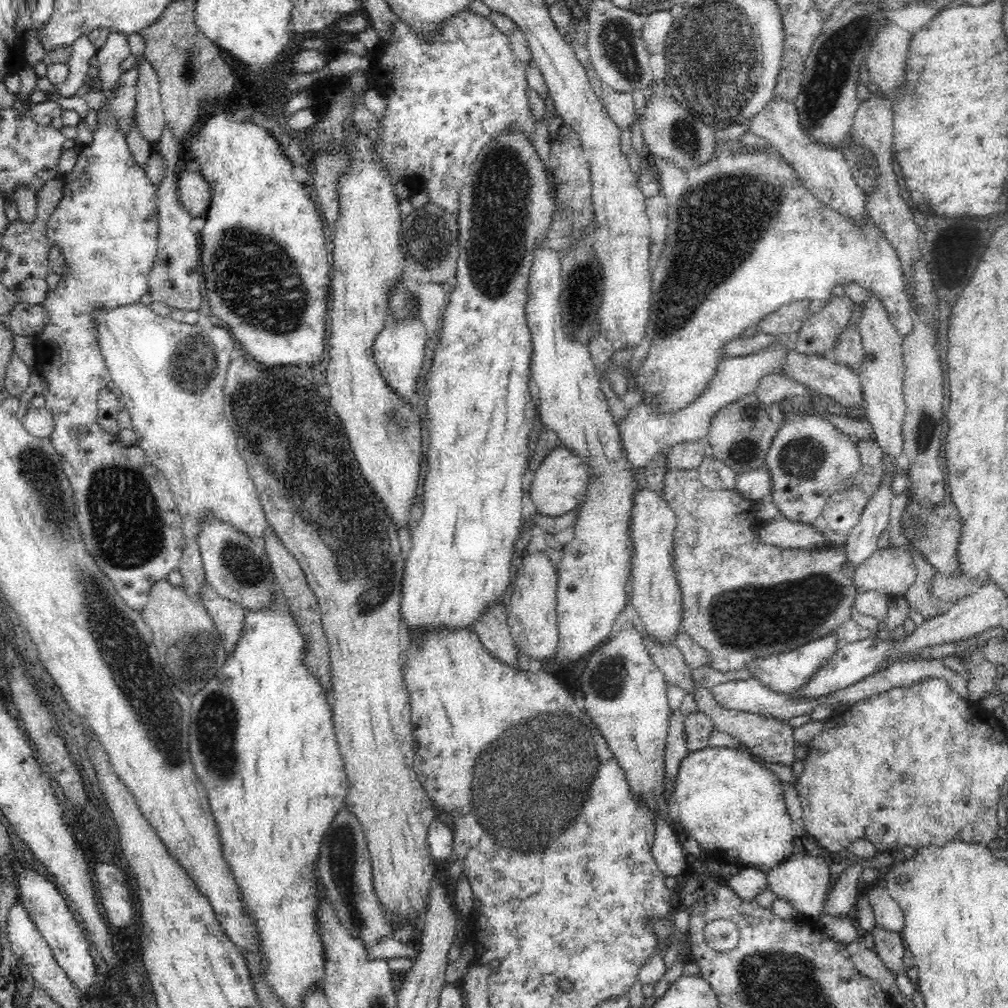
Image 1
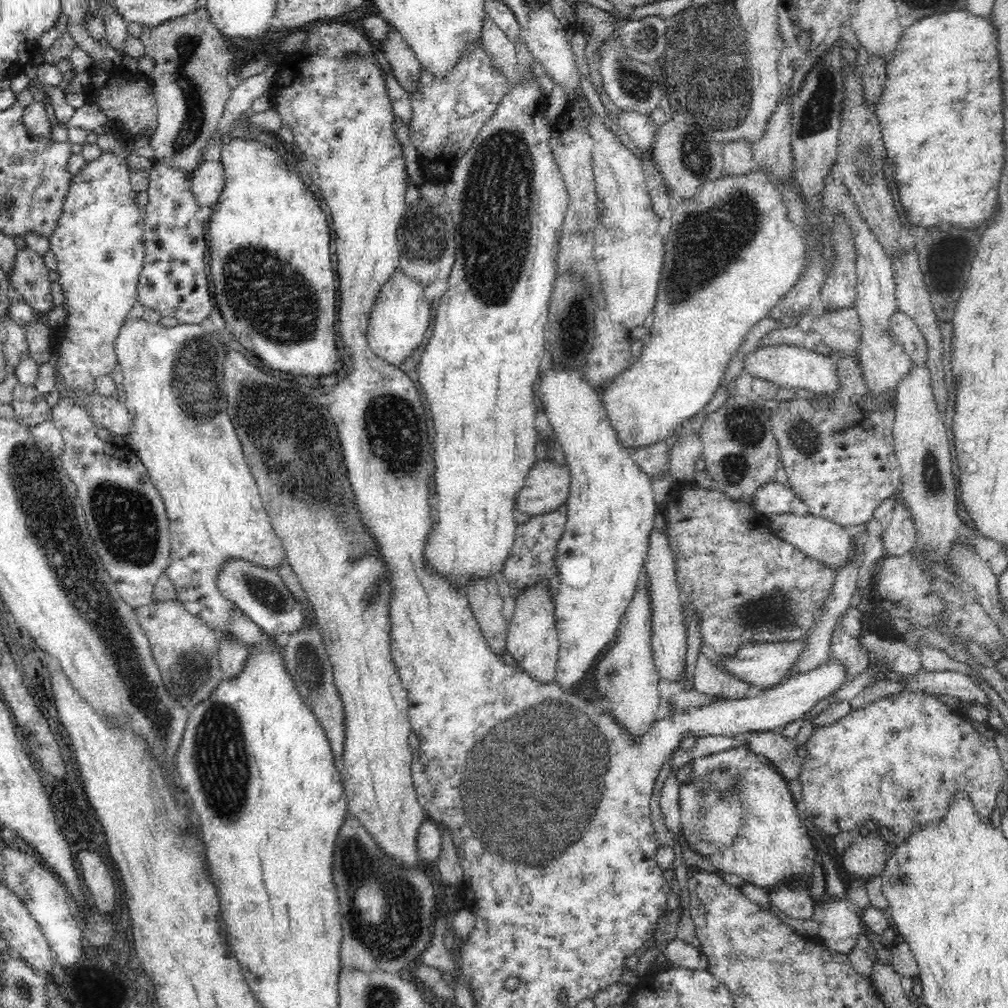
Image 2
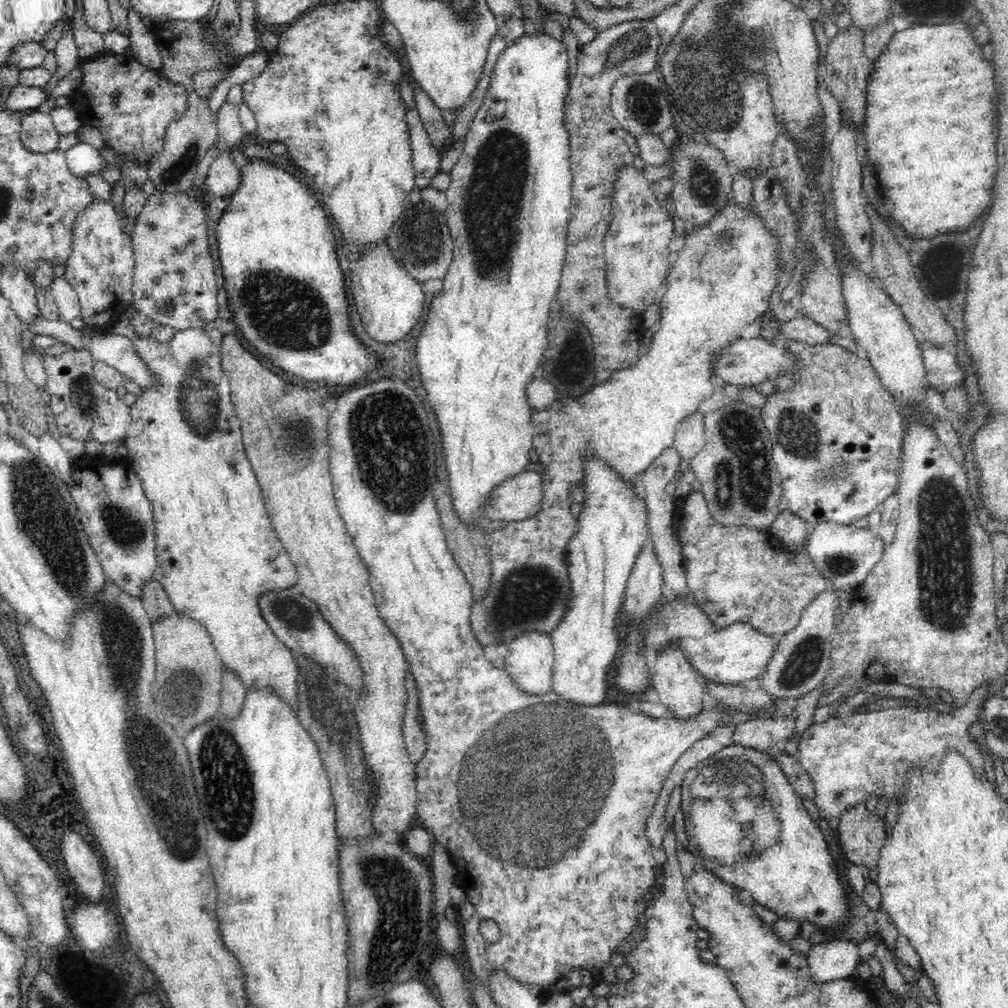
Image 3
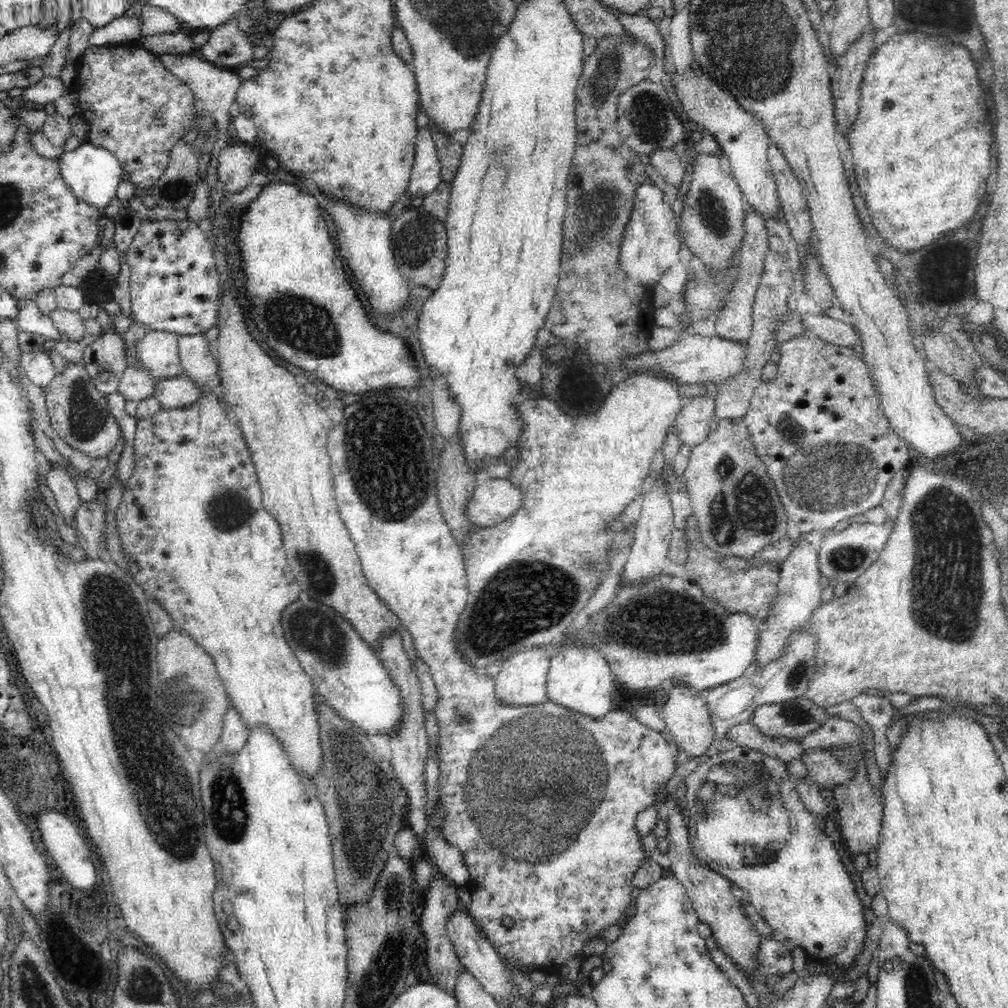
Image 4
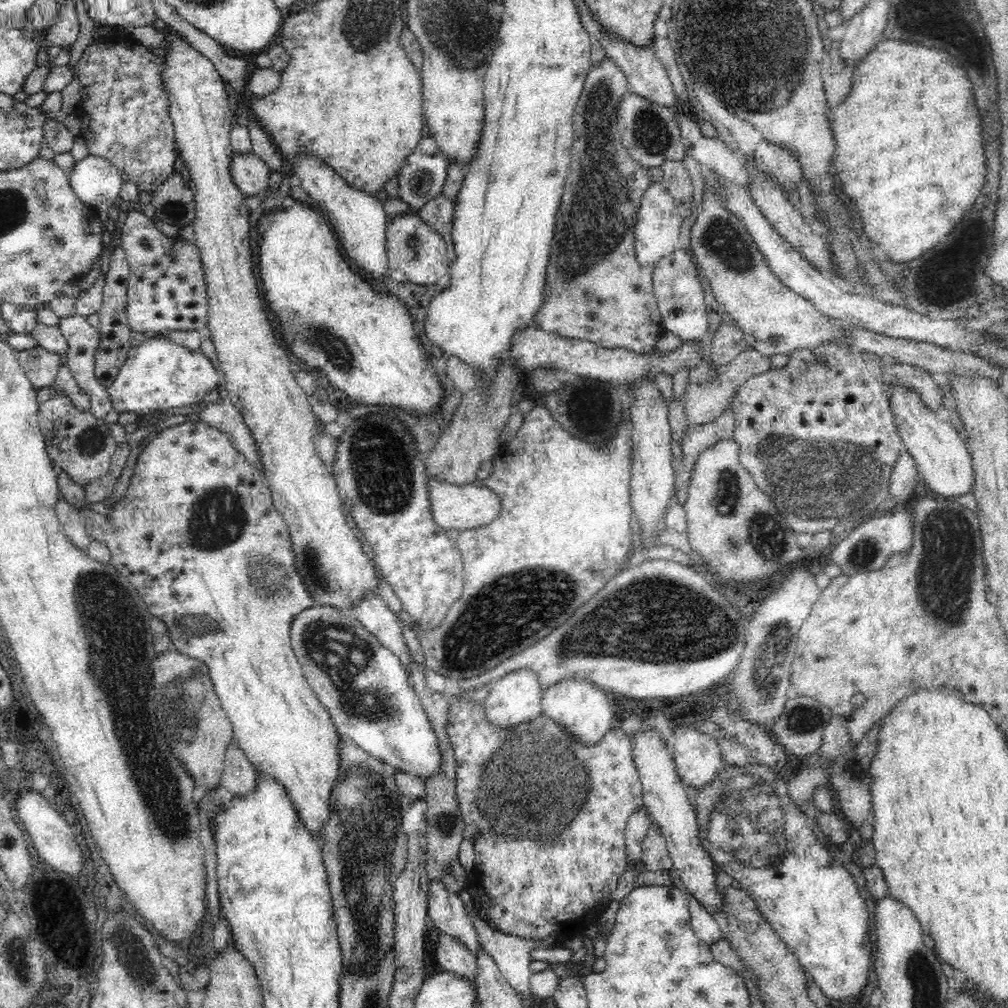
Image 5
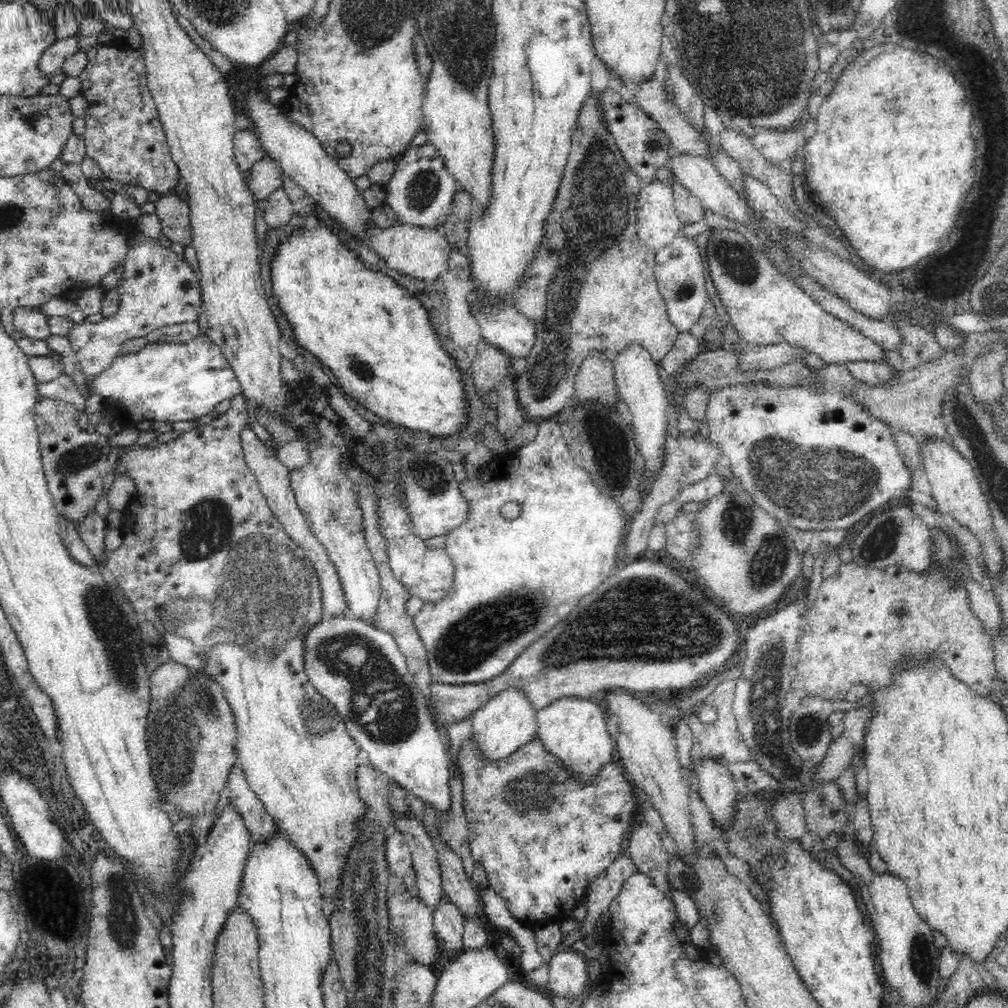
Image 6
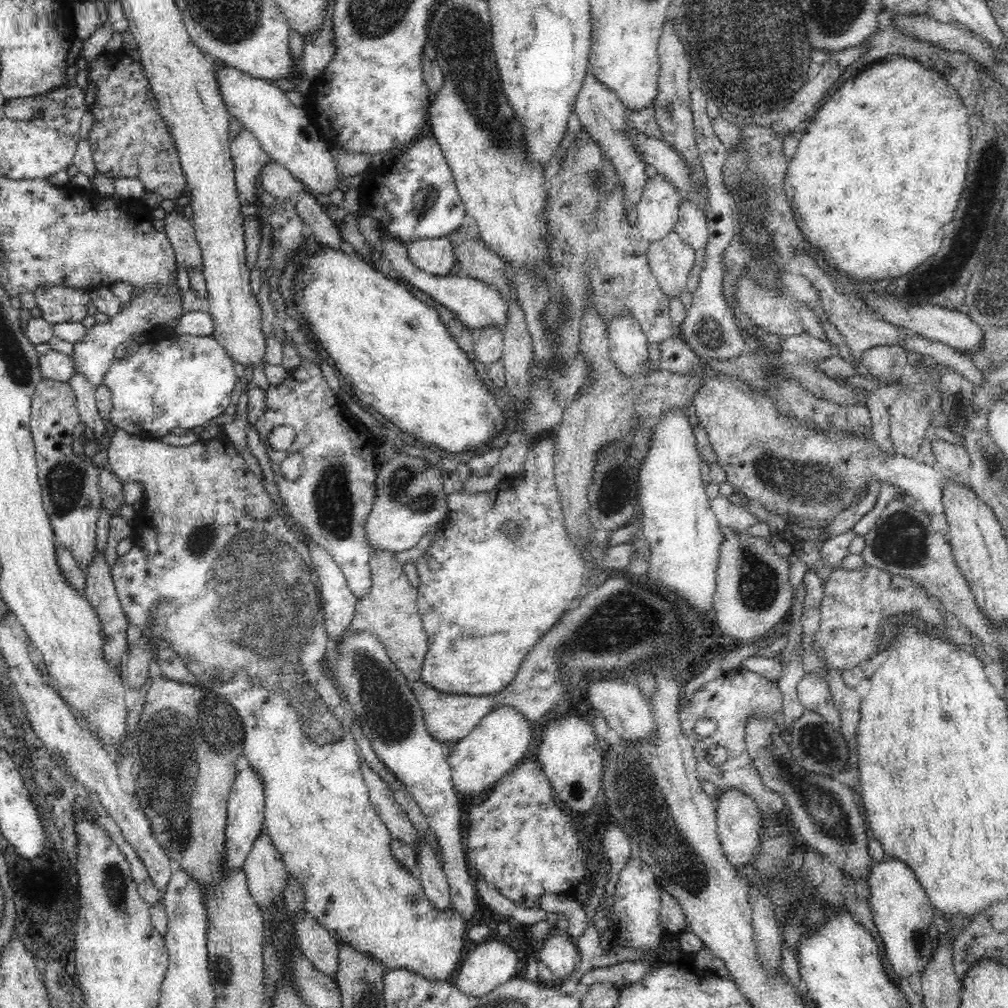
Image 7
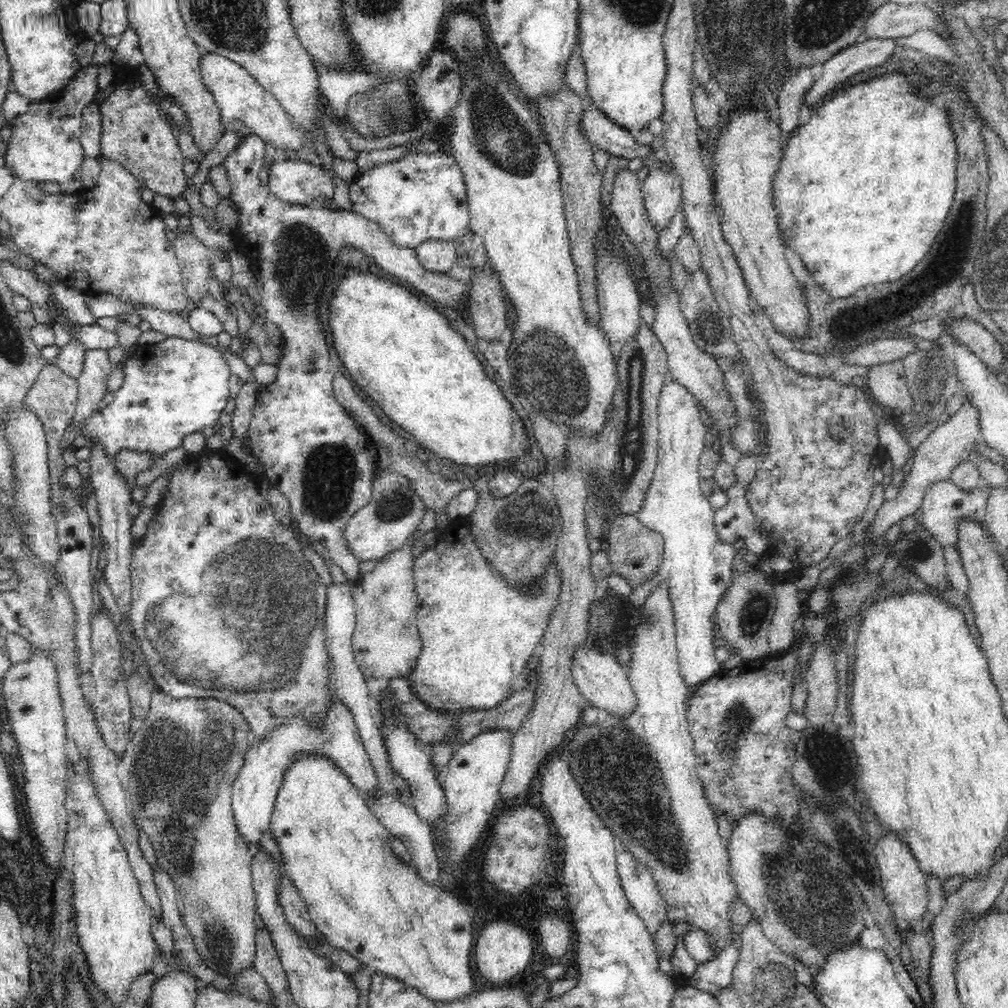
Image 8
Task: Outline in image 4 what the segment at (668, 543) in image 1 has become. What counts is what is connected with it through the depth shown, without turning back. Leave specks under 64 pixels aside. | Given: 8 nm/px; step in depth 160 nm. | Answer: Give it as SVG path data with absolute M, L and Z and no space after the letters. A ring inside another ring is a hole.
M674 682L672 690L668 692L668 700L664 702L661 714L665 722L666 732L673 736L673 741L680 748L680 751L685 754L685 758L702 756L714 744L714 730L706 700L699 697L691 688Z

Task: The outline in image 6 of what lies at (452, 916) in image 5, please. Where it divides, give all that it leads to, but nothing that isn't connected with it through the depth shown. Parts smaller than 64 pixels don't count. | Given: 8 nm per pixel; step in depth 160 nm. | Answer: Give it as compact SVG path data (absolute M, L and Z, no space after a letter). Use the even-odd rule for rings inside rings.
M394 812L394 830L402 832L412 853L418 897L428 908L434 909L442 898L447 898L442 887L438 853L420 819L414 820L406 817L405 813Z

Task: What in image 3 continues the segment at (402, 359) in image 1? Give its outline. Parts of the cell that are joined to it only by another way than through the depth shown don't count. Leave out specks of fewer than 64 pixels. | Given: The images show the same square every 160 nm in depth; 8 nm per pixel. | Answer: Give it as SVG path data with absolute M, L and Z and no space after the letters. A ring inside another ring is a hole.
M387 240L376 242L374 247L367 249L356 261L351 262L350 269L351 284L354 282L354 302L368 336L380 344L402 340L414 329L422 314L425 291L421 284L394 259Z

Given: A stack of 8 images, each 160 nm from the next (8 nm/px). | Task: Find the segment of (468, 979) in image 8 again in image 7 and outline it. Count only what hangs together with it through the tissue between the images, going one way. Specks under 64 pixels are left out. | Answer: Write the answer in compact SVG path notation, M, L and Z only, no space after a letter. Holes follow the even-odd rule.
M111 419L105 421L106 432L111 437L107 448L110 471L120 482L138 482L144 487L141 509L135 514L133 525L132 548L126 554L118 556L111 567L111 574L117 590L122 608L127 614L129 622L133 622L140 629L142 635L150 643L154 643L153 658L160 667L161 676L173 682L192 684L200 689L210 689L222 696L243 720L245 732L243 752L248 766L253 768L260 776L264 785L264 824L267 828L274 846L278 849L285 868L290 875L302 883L304 891L304 907L310 916L313 916L324 928L334 932L335 937L343 943L348 943L354 949L366 953L373 960L382 963L388 971L399 968L408 969L422 975L428 981L449 981L460 966L462 948L468 926L461 914L455 909L438 910L428 900L420 879L415 871L399 864L392 856L391 840L385 822L382 822L376 813L364 779L360 764L362 760L358 754L359 747L354 740L351 726L353 712L343 701L340 691L324 673L326 642L328 634L324 626L319 583L307 546L297 539L285 520L274 509L274 500L264 488L262 479L248 470L244 458L238 453L230 438L224 433L214 437L198 439L196 443L187 446L172 446L158 439L141 439L132 436L126 431L117 429Z

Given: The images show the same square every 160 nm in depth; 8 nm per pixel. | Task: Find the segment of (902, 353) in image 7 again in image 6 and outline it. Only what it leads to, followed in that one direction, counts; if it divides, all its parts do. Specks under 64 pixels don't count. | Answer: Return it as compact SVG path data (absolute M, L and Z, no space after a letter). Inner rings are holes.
M711 229L707 245L705 263L710 278L743 342L760 346L785 342L816 354L826 363L885 361L885 348L826 312L790 275L780 274L763 253L753 250L754 244L748 243L740 229Z

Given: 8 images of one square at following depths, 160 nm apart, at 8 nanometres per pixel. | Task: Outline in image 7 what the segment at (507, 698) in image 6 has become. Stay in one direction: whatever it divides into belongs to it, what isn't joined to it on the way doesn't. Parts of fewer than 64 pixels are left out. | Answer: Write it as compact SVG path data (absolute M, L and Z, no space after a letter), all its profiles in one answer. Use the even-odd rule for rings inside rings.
M500 706L492 710L475 728L455 746L447 761L451 768L452 783L458 798L462 798L462 808L472 800L480 800L492 785L496 784L514 765L524 757L532 742L532 726L526 716L516 708ZM464 800L464 802L463 802ZM467 800L470 800L466 803Z

